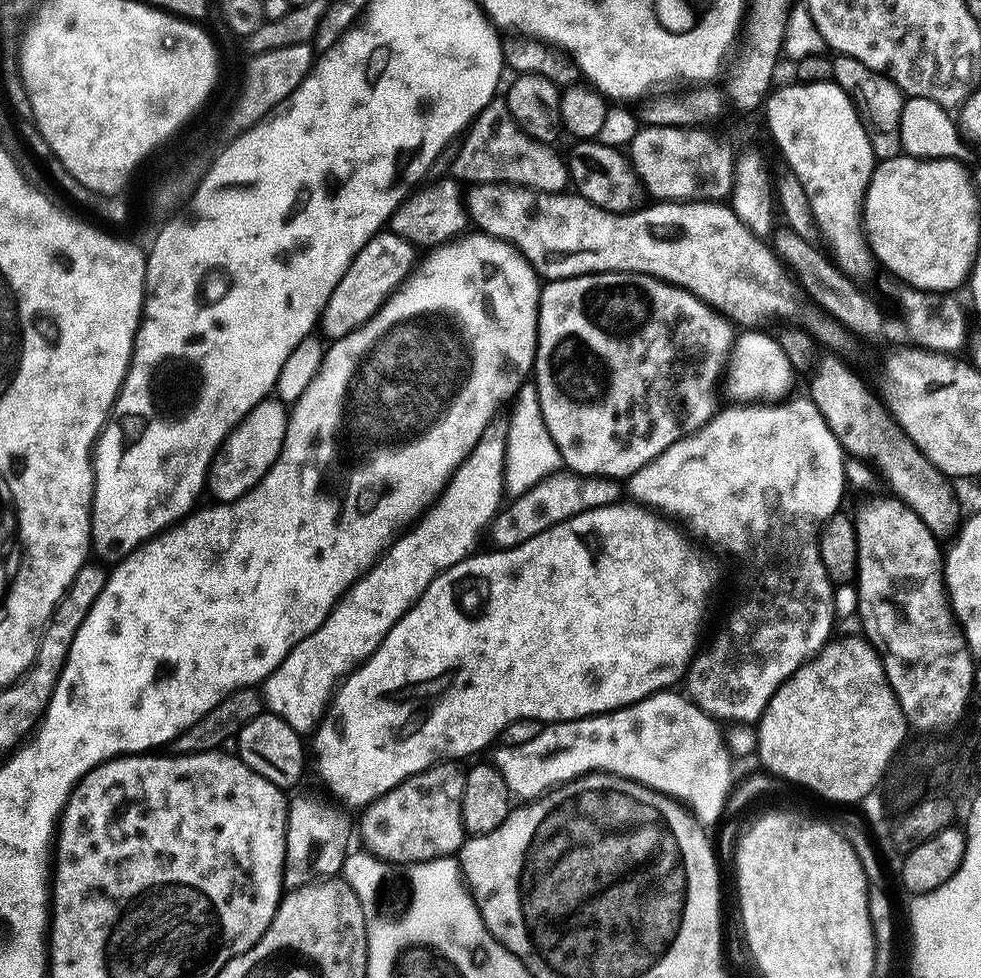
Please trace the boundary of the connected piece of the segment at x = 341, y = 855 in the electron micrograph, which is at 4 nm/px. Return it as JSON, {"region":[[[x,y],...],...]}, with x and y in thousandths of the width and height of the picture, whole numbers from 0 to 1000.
{"region":[[[306,814],[294,823],[290,907],[307,908],[327,898],[338,898],[350,889],[357,870],[355,858],[361,855],[361,843],[347,826],[322,814]]]}

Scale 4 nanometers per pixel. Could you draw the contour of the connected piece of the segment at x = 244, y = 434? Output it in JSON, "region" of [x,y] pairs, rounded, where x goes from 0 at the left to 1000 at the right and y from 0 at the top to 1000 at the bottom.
{"region":[[[270,407],[255,419],[220,461],[216,474],[212,478],[211,502],[216,502],[216,511],[226,515],[236,515],[247,509],[279,476],[294,439],[295,418],[286,409]]]}

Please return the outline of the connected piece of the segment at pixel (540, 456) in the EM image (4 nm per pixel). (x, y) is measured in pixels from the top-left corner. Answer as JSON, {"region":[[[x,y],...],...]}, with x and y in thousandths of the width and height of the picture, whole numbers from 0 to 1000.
{"region":[[[536,391],[530,396],[521,417],[522,426],[517,426],[516,429],[518,451],[514,465],[514,505],[515,508],[525,509],[536,505],[536,501],[540,501],[540,497],[544,497],[552,489],[572,482],[573,471],[565,448],[561,448],[561,440],[557,440],[545,392]]]}

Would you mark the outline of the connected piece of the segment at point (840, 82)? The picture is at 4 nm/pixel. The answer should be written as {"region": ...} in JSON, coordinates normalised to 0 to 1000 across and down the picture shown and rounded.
{"region":[[[853,56],[851,60],[847,62],[847,81],[862,95],[869,107],[873,109],[875,121],[883,133],[883,141],[887,141],[887,153],[894,165],[906,164],[918,158],[916,130],[919,126],[919,112],[924,99],[917,93],[917,89],[895,72],[887,72],[887,67],[875,63],[875,59]]]}

